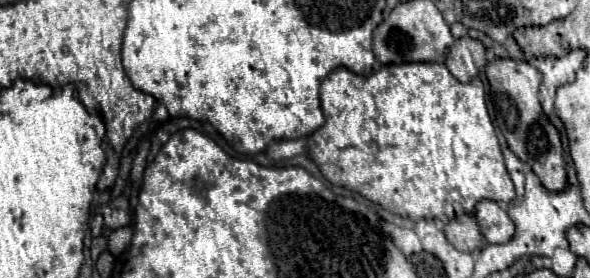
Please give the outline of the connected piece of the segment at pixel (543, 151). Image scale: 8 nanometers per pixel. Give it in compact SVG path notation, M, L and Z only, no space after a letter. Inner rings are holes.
M495 58L487 62L487 80L491 84L491 96L503 110L503 118L507 124L507 144L509 148L531 166L531 170L541 178L545 188L557 190L565 188L565 162L563 148L557 128L547 120L539 102L539 82L541 74L535 66L527 62L515 62L511 58Z

